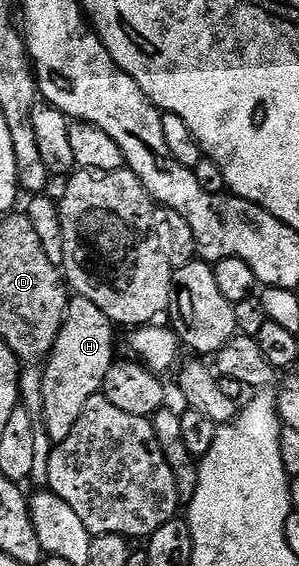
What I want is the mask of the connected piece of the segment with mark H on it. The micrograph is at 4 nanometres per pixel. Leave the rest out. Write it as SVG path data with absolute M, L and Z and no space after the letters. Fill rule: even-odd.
M77 295L69 298L60 335L42 369L40 425L51 442L68 439L68 435L72 435L72 427L76 427L80 420L88 399L101 394L104 379L116 360L114 332L114 322L108 319L108 315L104 315L104 311L100 311L100 307L96 307L96 303L92 303L92 299Z

